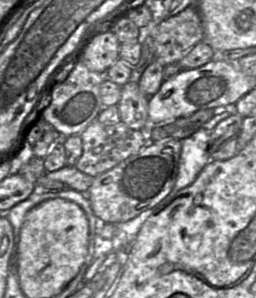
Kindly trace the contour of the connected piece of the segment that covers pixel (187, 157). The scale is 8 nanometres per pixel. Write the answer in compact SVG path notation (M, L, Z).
M201 127L189 137L181 140L182 150L173 194L191 185L211 160L207 149L210 133Z

